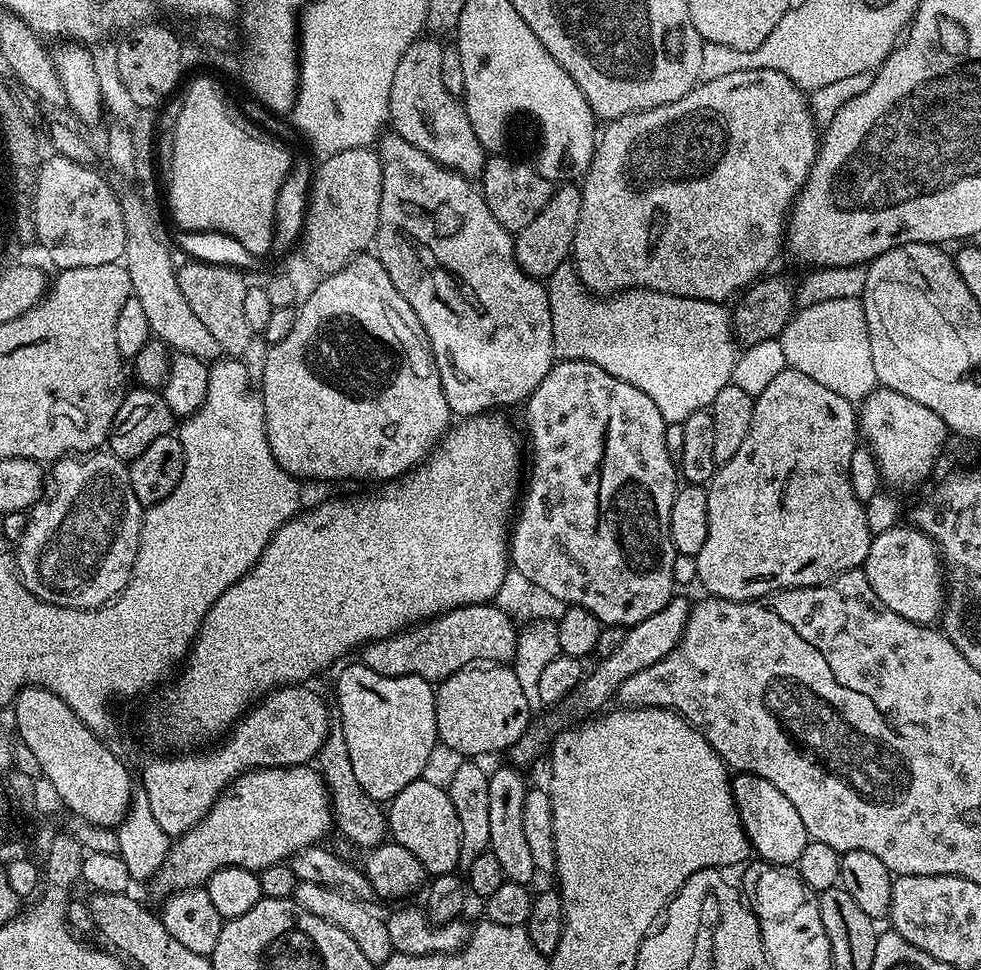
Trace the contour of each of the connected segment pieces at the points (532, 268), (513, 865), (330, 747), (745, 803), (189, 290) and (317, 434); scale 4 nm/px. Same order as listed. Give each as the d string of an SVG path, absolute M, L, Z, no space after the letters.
M564 182L553 191L550 202L546 202L542 214L526 226L526 230L515 233L516 261L528 276L547 278L558 270L572 255L574 234L578 230L578 214L582 214L582 194L575 183Z
M507 766L493 771L488 777L490 782L490 851L494 858L498 858L498 863L502 866L502 874L509 884L531 885L531 880L538 876L534 866L534 858L530 854L530 846L526 843L526 833L522 827L522 806L526 806L526 794L530 790L530 784L524 781L524 776L519 767Z
M339 711L328 713L328 733L326 742L314 757L315 767L318 769L324 784L328 787L328 796L332 799L332 819L335 831L341 832L350 843L365 848L373 848L385 843L389 839L388 813L382 807L381 801L374 800L358 786L358 778L354 774L354 765L350 762L350 750L346 746L346 734L342 730L342 718Z
M749 772L733 775L730 780L732 797L744 827L744 833L753 853L756 852L768 866L794 866L798 858L802 858L802 850L806 850L809 834L806 826L802 826L802 818L798 818L798 810L794 810L790 798L778 790L766 778L758 778Z
M184 262L176 273L176 281L190 304L190 310L198 316L202 326L214 334L221 349L229 357L240 358L251 346L254 333L246 326L246 290L249 281L244 281L245 273L239 268L227 268L217 264L201 264L199 262Z
M361 254L355 256L349 264L339 268L337 272L327 273L316 284L316 289L309 294L308 297L296 308L296 321L290 330L290 334L286 334L286 338L282 338L282 342L271 345L267 350L268 357L264 360L264 373L261 374L260 380L258 376L258 391L264 398L264 425L266 426L266 438L270 442L270 450L274 454L274 458L278 462L278 466L282 470L286 470L292 476L299 478L301 481L307 480L380 480L376 482L387 482L396 479L397 476L404 475L405 472L411 472L416 465L423 464L431 454L432 449L439 444L444 433L448 431L450 425L453 423L454 417L450 406L446 402L446 394L442 390L442 378L438 374L438 366L436 359L432 353L430 342L426 338L426 330L422 330L422 322L418 322L418 314L414 314L414 310L410 310L410 302L406 302L406 298L402 298L402 294L398 294L398 290L394 286L394 282L390 282L390 274L386 274L386 270L382 266L380 259L375 254Z

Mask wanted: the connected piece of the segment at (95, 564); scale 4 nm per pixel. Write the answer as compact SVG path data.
M97 450L65 456L55 461L51 468L46 494L32 505L26 530L15 545L16 571L28 593L43 604L57 604L63 608L103 608L128 585L140 545L142 506L134 494L134 486L130 486L128 464L107 450Z

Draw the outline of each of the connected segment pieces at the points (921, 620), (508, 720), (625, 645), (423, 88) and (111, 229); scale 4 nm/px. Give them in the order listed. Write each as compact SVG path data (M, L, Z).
M897 526L873 535L870 554L862 569L870 590L894 610L915 624L932 626L941 619L946 599L946 576L942 571L940 554L936 544L924 532L914 526Z
M473 666L455 672L445 680L439 681L436 693L436 735L439 743L452 752L461 752L464 758L484 758L491 752L507 753L518 738L527 732L534 712L528 708L525 692L508 666Z
M676 594L673 595L669 604L662 606L662 610L658 610L658 614L650 614L650 618L631 625L626 638L622 640L622 646L618 646L618 650L614 650L614 654L603 657L599 661L600 665L589 676L587 673L581 679L579 686L568 697L567 707L572 707L574 715L584 716L580 718L588 718L599 713L603 709L600 707L611 696L613 699L619 693L622 682L626 682L626 678L634 678L634 674L638 674L638 670L646 670L646 666L654 666L654 662L662 662L662 658L666 658L670 653L676 651L682 634L686 630L686 622L691 612L690 600Z
M421 38L416 40L406 50L406 54L402 54L402 62L398 62L398 70L394 70L394 82L390 82L390 110L388 111L388 118L390 121L390 128L393 133L402 138L406 138L406 142L410 142L410 146L418 146L418 150L422 150L422 154L426 154L430 158L434 158L434 162L438 162L444 168L453 168L455 172L461 172L463 176L469 178L479 177L481 170L484 168L484 161L486 159L486 150L478 142L478 134L474 134L474 126L470 126L470 118L466 114L463 103L454 94L450 94L450 90L446 90L446 85L442 82L442 54L445 50L443 43L439 44L439 39Z
M49 155L40 165L36 179L36 240L44 247L44 252L57 265L57 269L78 266L106 266L124 259L126 250L126 225L123 210L119 204L117 191L108 184L103 175L88 167L60 155Z

